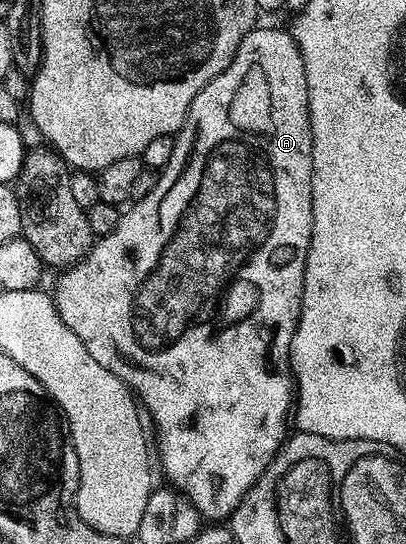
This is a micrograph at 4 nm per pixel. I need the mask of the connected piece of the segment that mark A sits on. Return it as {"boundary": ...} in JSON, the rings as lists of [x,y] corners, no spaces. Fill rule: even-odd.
{"boundary":[[[263,26],[243,36],[231,64],[219,72],[211,84],[204,86],[199,96],[195,96],[185,123],[173,138],[171,160],[160,171],[155,188],[151,188],[147,196],[136,199],[124,211],[126,214],[118,220],[113,234],[105,234],[102,238],[100,235],[88,254],[76,266],[62,273],[65,275],[58,280],[55,293],[59,316],[67,328],[71,328],[71,332],[83,340],[83,348],[87,348],[91,357],[99,360],[107,372],[125,382],[147,414],[149,409],[157,425],[157,434],[161,437],[161,466],[170,478],[166,479],[190,496],[205,520],[228,519],[246,492],[257,483],[257,477],[268,468],[287,437],[285,421],[288,418],[290,421],[291,407],[295,402],[289,349],[301,315],[305,261],[313,235],[313,137],[309,123],[307,72],[301,49],[288,29],[272,30],[269,26]]]}

